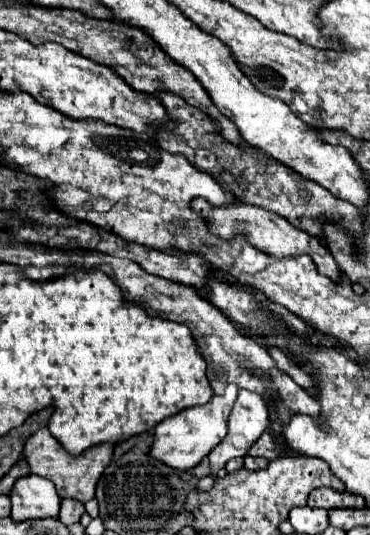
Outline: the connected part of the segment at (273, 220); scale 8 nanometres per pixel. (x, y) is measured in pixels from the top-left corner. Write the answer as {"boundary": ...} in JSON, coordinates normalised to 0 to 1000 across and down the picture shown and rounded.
{"boundary":[[[530,372],[519,379],[524,394],[541,398],[557,413],[568,413],[568,424],[578,428],[584,439],[605,443],[605,447],[622,447],[632,443],[632,436],[654,432],[665,436],[670,450],[697,462],[703,469],[724,473],[724,477],[741,477],[741,480],[784,480],[784,477],[838,477],[859,499],[859,507],[881,518],[892,518],[897,525],[924,525],[924,510],[903,488],[903,480],[892,480],[892,469],[881,465],[881,458],[832,439],[827,432],[816,428],[800,428],[789,424],[768,406],[735,398],[735,394],[719,394],[719,391],[703,391],[703,387],[686,387],[686,383],[627,383],[627,387],[595,387],[595,391],[568,391],[568,383],[551,376],[551,372]]]}

